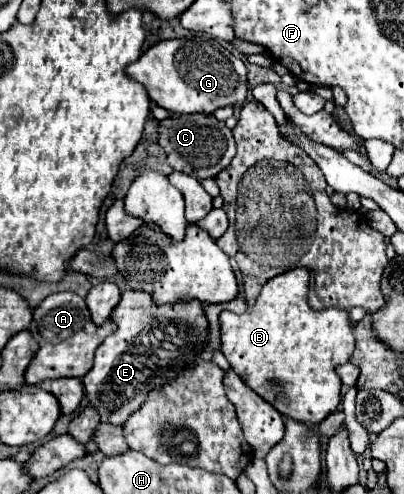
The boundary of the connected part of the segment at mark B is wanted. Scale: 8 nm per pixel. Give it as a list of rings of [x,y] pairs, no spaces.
[[[297,267],[265,283],[257,303],[243,315],[223,311],[219,317],[221,353],[231,363],[231,369],[283,417],[291,417],[307,425],[317,425],[339,407],[341,379],[335,369],[337,365],[343,365],[351,359],[351,353],[355,349],[355,335],[349,325],[349,313],[345,309],[329,307],[323,311],[313,311],[307,303],[307,291],[309,271],[305,267]]]

